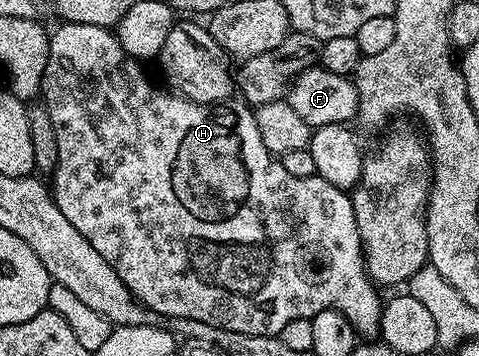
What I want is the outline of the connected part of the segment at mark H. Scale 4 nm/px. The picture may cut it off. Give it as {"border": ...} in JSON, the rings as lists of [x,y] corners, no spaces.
{"border":[[[69,22],[59,23],[58,29],[50,32],[50,45],[48,46],[48,62],[46,63],[46,79],[45,87],[50,88],[50,124],[54,127],[54,140],[58,143],[58,165],[54,168],[54,184],[52,183],[52,191],[56,206],[60,206],[60,214],[64,214],[64,218],[68,218],[68,222],[72,222],[72,226],[76,226],[76,230],[80,230],[80,234],[84,234],[91,246],[93,246],[103,258],[108,261],[116,270],[116,274],[120,274],[120,278],[130,288],[130,291],[150,309],[151,313],[162,316],[171,316],[171,318],[192,318],[196,322],[208,322],[208,326],[220,326],[224,330],[232,330],[236,334],[252,334],[253,336],[278,336],[284,330],[284,326],[288,326],[288,322],[293,320],[309,320],[316,314],[320,314],[324,310],[334,308],[340,314],[344,314],[344,318],[348,318],[348,322],[352,322],[355,333],[359,337],[379,335],[382,327],[382,312],[384,309],[384,296],[382,298],[379,285],[370,279],[370,273],[366,271],[366,253],[362,247],[362,238],[358,229],[356,214],[354,213],[353,199],[343,189],[332,186],[323,176],[312,175],[308,178],[292,178],[292,174],[288,174],[288,170],[284,170],[281,159],[273,156],[268,150],[268,146],[264,146],[264,138],[260,136],[260,130],[256,126],[256,118],[254,117],[255,109],[245,102],[223,102],[217,106],[208,104],[197,104],[191,100],[185,100],[184,97],[175,94],[173,91],[167,90],[165,87],[157,88],[152,81],[146,77],[146,72],[141,63],[135,60],[133,56],[129,56],[124,50],[124,46],[120,46],[117,35],[111,29],[101,28],[100,26],[92,26],[91,24],[72,24]]]}

